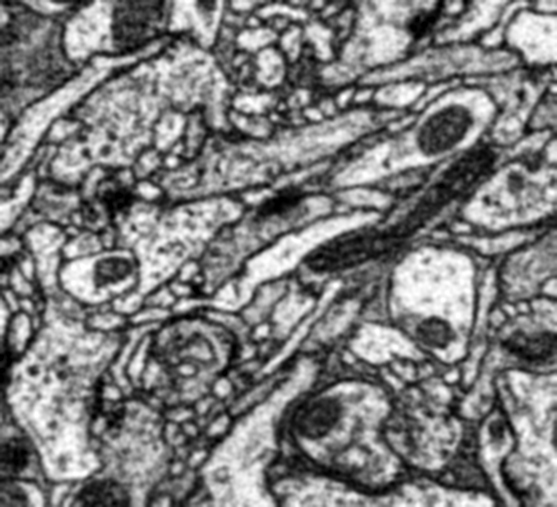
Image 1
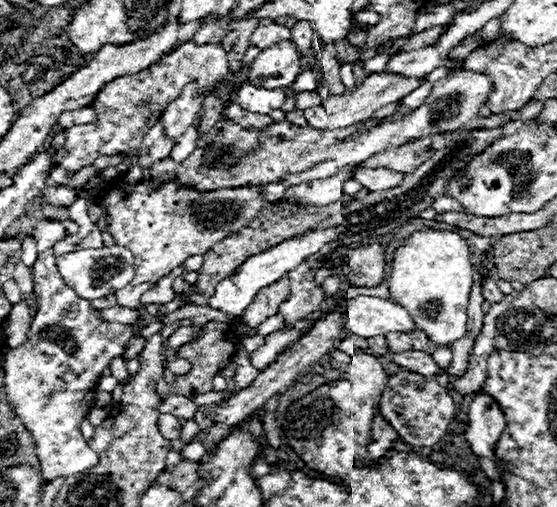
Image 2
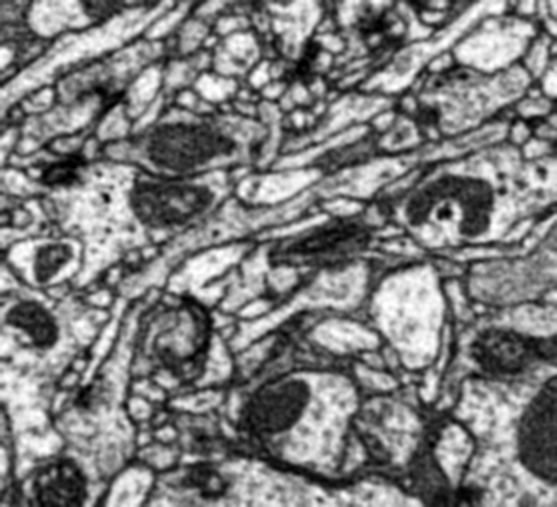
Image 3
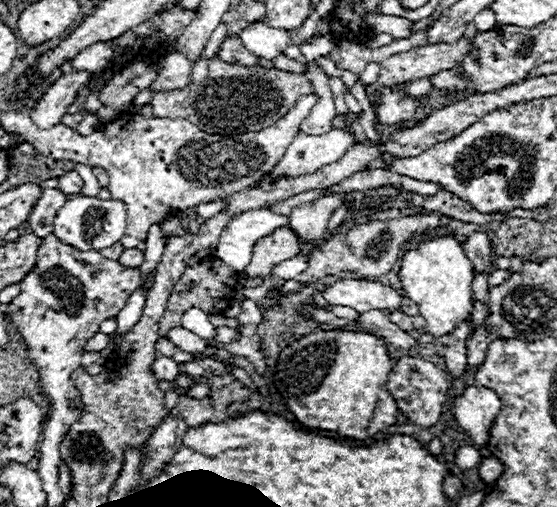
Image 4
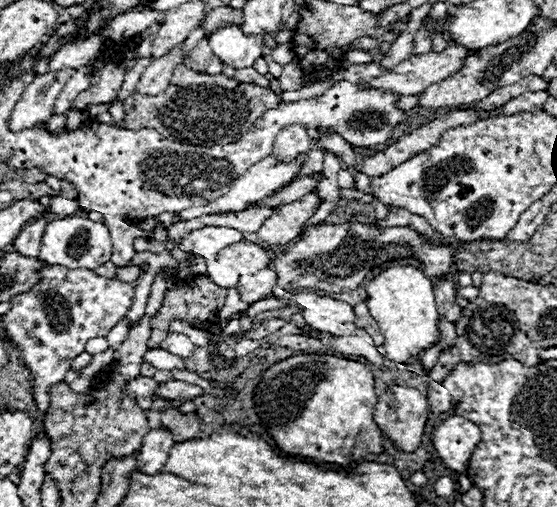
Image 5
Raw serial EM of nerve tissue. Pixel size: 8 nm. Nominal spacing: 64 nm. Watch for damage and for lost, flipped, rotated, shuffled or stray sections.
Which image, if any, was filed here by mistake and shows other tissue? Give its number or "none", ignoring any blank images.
none

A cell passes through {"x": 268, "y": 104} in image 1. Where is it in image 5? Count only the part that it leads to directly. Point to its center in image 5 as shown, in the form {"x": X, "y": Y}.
{"x": 231, "y": 44}

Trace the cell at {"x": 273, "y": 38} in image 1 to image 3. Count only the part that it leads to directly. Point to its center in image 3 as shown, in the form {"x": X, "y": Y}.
{"x": 225, "y": 25}

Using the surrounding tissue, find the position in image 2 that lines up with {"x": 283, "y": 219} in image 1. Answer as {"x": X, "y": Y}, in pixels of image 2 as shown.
{"x": 286, "y": 220}

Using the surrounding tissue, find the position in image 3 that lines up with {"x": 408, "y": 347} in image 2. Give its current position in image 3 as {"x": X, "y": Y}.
{"x": 381, "y": 370}

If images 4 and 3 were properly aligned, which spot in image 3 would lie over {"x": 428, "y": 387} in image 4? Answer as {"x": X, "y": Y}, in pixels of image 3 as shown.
{"x": 401, "y": 426}

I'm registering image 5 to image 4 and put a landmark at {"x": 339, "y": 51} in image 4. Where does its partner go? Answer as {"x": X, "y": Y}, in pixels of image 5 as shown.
{"x": 309, "y": 67}

